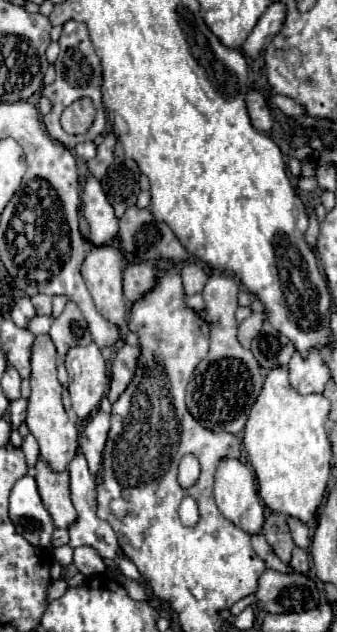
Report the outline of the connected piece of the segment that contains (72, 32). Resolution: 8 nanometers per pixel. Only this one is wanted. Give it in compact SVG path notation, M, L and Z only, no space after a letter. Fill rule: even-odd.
M66 21L58 43L60 43L60 55L58 55L58 59L56 59L56 63L54 63L56 81L54 81L52 85L46 85L46 87L42 89L42 95L52 103L52 111L50 111L48 115L44 115L42 121L44 121L44 125L46 125L48 135L50 135L54 141L60 141L64 147L68 147L68 149L72 151L76 143L80 143L80 141L94 141L94 137L100 135L100 133L106 129L106 113L104 113L102 95L100 95L102 67L100 67L100 59L98 59L96 53L94 53L94 47L92 47L92 41L90 41L90 37L88 37L88 29L86 29L84 23ZM82 97L92 99L94 109L96 109L96 117L94 117L94 123L90 125L90 129L88 129L82 137L76 137L76 135L66 133L66 131L60 127L60 113L62 113L68 105L72 105L74 101L78 101L78 99L82 99Z

